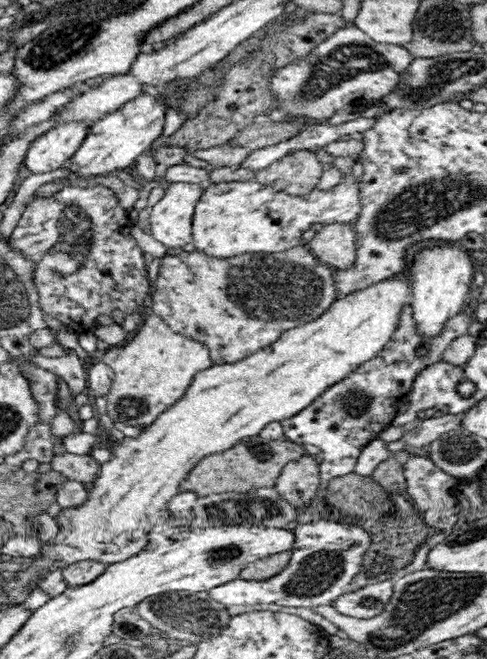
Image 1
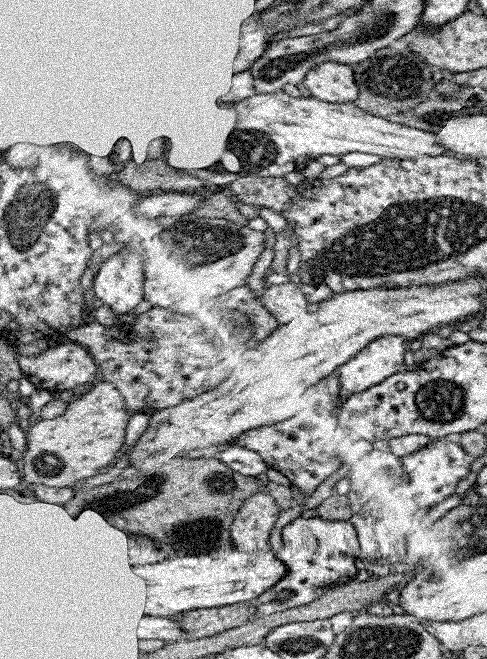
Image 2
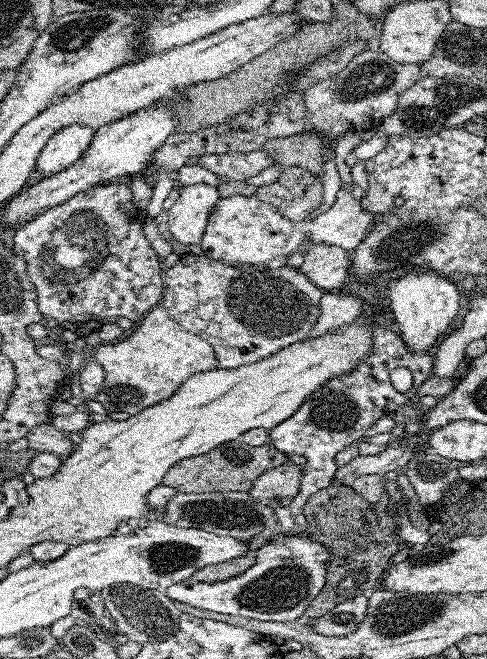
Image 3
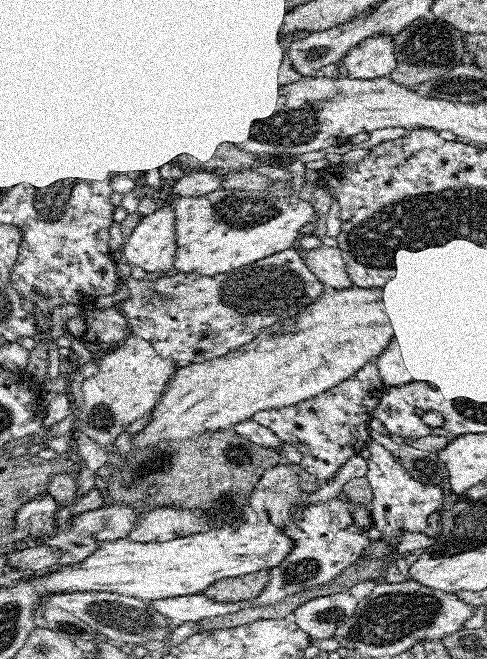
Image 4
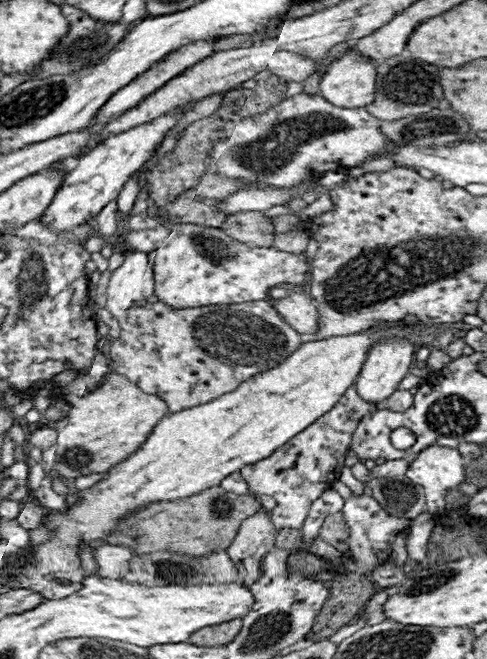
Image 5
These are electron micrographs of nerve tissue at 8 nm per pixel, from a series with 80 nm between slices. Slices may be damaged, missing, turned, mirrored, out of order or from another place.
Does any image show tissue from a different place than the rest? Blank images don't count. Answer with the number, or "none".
none

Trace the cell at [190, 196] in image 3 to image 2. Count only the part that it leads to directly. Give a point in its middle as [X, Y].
[120, 285]

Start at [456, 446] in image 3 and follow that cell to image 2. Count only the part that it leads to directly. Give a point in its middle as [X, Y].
[383, 518]

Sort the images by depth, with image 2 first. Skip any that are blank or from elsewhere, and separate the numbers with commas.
2, 4, 5, 1, 3

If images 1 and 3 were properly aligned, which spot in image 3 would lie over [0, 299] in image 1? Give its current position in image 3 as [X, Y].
[1, 290]

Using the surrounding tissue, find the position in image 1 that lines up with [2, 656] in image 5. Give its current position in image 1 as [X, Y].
[77, 624]

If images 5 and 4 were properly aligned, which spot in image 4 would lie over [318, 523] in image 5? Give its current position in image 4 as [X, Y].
[345, 481]

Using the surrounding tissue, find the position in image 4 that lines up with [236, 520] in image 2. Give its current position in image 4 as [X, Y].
[255, 494]

